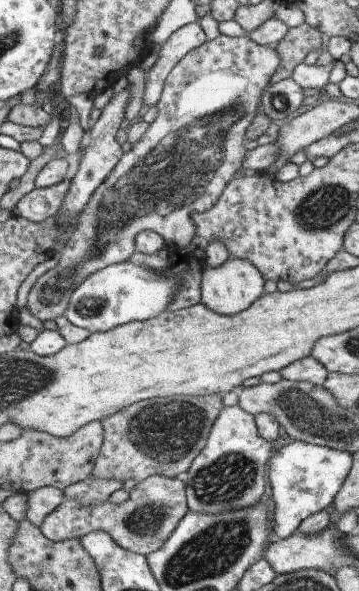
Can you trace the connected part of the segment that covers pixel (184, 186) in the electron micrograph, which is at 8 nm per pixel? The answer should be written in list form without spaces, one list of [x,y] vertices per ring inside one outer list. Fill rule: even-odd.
[[[219,34],[214,39],[206,41],[189,51],[172,67],[170,73],[164,79],[164,83],[161,89],[161,94],[155,108],[157,109],[157,116],[154,121],[149,124],[145,134],[135,143],[132,144],[130,151],[122,153],[120,159],[116,162],[116,165],[110,170],[110,173],[105,177],[104,181],[98,184],[98,187],[92,192],[92,195],[88,198],[88,201],[83,207],[83,211],[80,215],[80,219],[77,228],[68,238],[65,243],[64,249],[59,253],[60,259],[58,264],[45,273],[40,273],[32,288],[27,294],[27,300],[25,309],[28,310],[36,319],[41,322],[46,319],[55,320],[57,317],[63,315],[68,300],[74,288],[93,271],[102,269],[110,264],[117,264],[125,262],[130,255],[135,251],[133,237],[142,230],[150,230],[163,237],[164,243],[172,243],[174,246],[186,247],[190,243],[191,237],[194,233],[194,214],[202,213],[210,207],[216,201],[216,198],[222,193],[222,187],[226,185],[226,181],[222,181],[220,177],[224,179],[232,179],[232,175],[239,175],[242,173],[241,163],[243,160],[242,137],[245,136],[245,131],[256,113],[261,92],[268,85],[270,76],[277,70],[279,57],[275,52],[274,46],[261,46],[258,43],[254,43],[248,37],[240,38],[228,38],[227,35]]]

